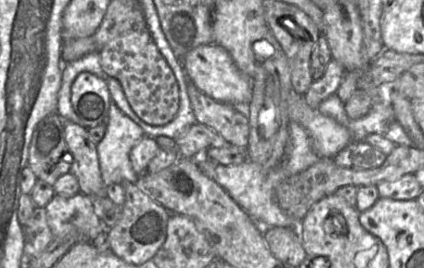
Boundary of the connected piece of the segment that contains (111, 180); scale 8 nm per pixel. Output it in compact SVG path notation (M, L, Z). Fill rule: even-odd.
M110 94L109 122L102 140L96 144L105 187L122 182L136 183L139 175L130 161L132 148L147 134L117 106Z

